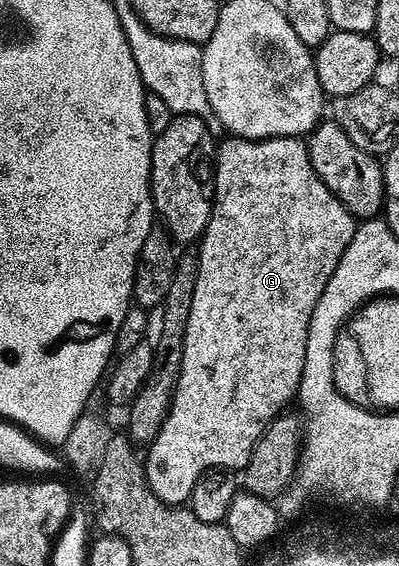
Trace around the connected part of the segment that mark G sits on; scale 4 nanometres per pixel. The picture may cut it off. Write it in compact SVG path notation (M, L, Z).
M226 138L226 143L215 151L215 182L213 185L213 212L209 214L209 224L205 234L199 240L198 280L195 281L195 293L191 302L190 317L187 318L186 337L183 341L181 371L176 379L172 403L166 413L162 427L152 443L148 444L146 455L143 455L145 476L149 487L164 503L174 505L188 504L191 489L195 489L195 481L207 471L214 469L244 469L251 457L254 445L269 426L272 419L286 410L289 402L297 399L299 381L303 377L303 357L307 357L307 325L311 325L311 313L315 313L315 305L319 305L319 297L323 297L323 289L327 289L327 281L331 281L331 273L335 273L335 265L339 265L339 257L351 245L351 237L357 232L354 217L335 195L327 189L327 185L315 173L309 160L308 146L300 138L284 139L239 139Z

